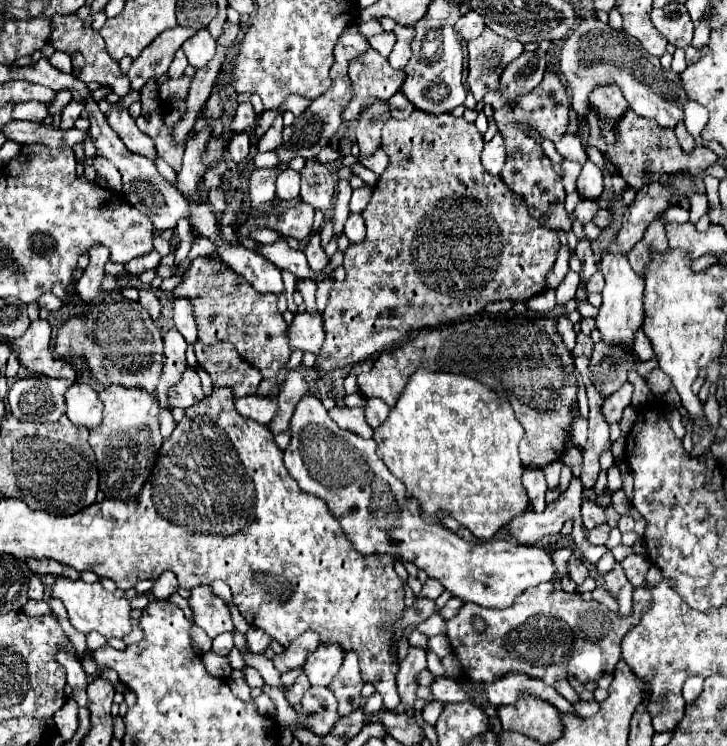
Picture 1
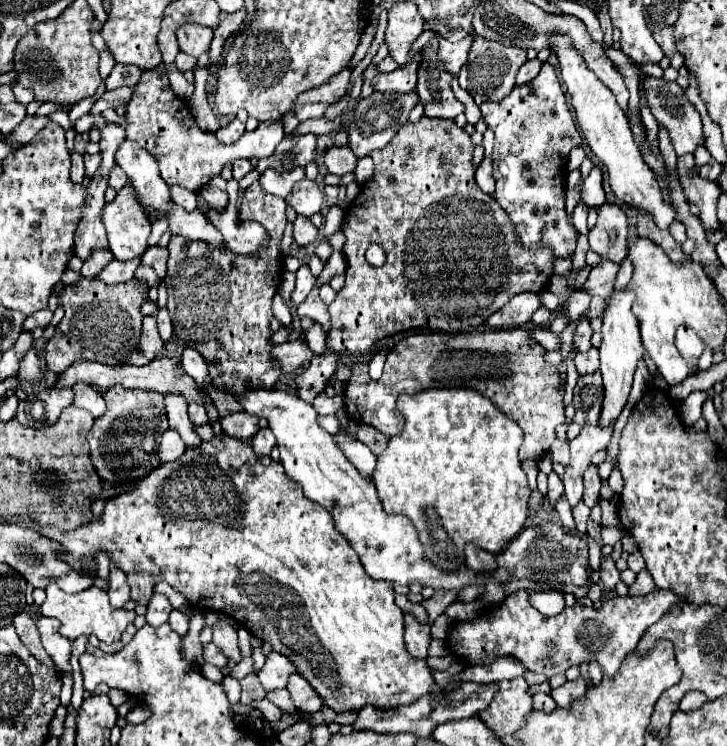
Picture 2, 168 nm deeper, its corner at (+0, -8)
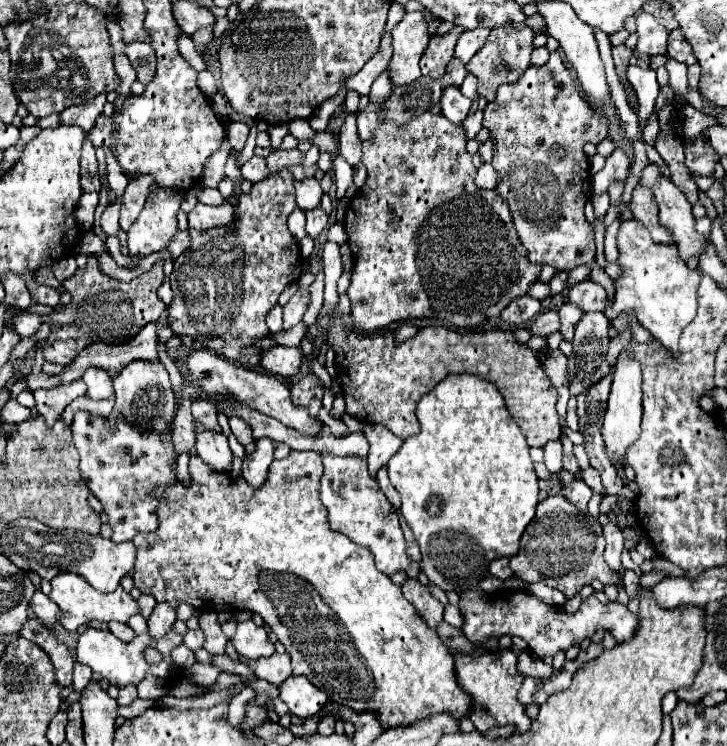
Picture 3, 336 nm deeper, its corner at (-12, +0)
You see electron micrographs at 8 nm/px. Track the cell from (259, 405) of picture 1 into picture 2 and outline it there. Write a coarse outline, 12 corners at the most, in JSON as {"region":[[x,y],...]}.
{"region":[[236,412],[220,418],[226,436],[246,440],[258,432],[258,418]]}

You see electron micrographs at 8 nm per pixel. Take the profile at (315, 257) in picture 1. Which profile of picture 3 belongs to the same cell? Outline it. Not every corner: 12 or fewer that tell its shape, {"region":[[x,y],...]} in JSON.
{"region":[[304,272],[298,292],[284,306],[284,330],[296,326],[310,306],[316,276]]}

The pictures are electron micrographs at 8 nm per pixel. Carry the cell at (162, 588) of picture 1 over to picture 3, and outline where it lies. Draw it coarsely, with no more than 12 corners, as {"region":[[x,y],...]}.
{"region":[[158,602],[148,618],[148,634],[160,638],[176,622],[176,610]]}

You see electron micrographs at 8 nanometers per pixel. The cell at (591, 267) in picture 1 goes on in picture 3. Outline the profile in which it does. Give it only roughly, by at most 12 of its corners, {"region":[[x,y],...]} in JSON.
{"region":[[564,302],[558,310],[560,332],[572,340],[574,328],[584,314],[582,308]]}

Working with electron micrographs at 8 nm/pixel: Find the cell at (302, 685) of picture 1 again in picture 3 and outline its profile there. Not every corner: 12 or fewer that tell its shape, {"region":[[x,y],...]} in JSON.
{"region":[[246,680],[256,690],[254,706],[278,698],[278,688],[266,680]]}

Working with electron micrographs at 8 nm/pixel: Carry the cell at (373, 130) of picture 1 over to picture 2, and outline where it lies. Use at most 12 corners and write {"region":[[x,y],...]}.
{"region":[[416,92],[358,100],[348,146],[384,148],[420,102]]}

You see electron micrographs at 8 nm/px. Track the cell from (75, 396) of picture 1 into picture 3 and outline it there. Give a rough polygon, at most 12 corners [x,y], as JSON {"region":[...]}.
{"region":[[100,368],[84,372],[86,396],[104,400],[114,396],[112,378]]}

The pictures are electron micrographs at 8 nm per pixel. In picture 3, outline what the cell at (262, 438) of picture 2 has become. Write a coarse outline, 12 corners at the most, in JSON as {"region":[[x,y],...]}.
{"region":[[256,440],[246,456],[242,476],[256,488],[264,484],[276,442]]}

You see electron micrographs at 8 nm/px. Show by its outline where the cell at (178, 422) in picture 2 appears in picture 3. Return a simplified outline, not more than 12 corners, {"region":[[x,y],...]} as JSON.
{"region":[[194,420],[198,456],[216,472],[228,472],[232,452],[222,432]]}

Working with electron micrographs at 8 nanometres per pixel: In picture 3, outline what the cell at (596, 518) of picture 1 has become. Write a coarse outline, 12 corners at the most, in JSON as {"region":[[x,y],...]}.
{"region":[[574,480],[562,494],[582,512],[588,514],[592,490]]}

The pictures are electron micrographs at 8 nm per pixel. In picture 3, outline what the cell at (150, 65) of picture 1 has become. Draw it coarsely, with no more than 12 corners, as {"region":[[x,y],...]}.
{"region":[[106,94],[72,104],[60,124],[80,124],[88,132],[102,114]]}

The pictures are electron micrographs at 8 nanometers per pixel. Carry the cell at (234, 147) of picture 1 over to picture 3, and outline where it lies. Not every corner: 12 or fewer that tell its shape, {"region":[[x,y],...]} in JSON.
{"region":[[252,156],[240,170],[250,182],[268,176],[266,158]]}

